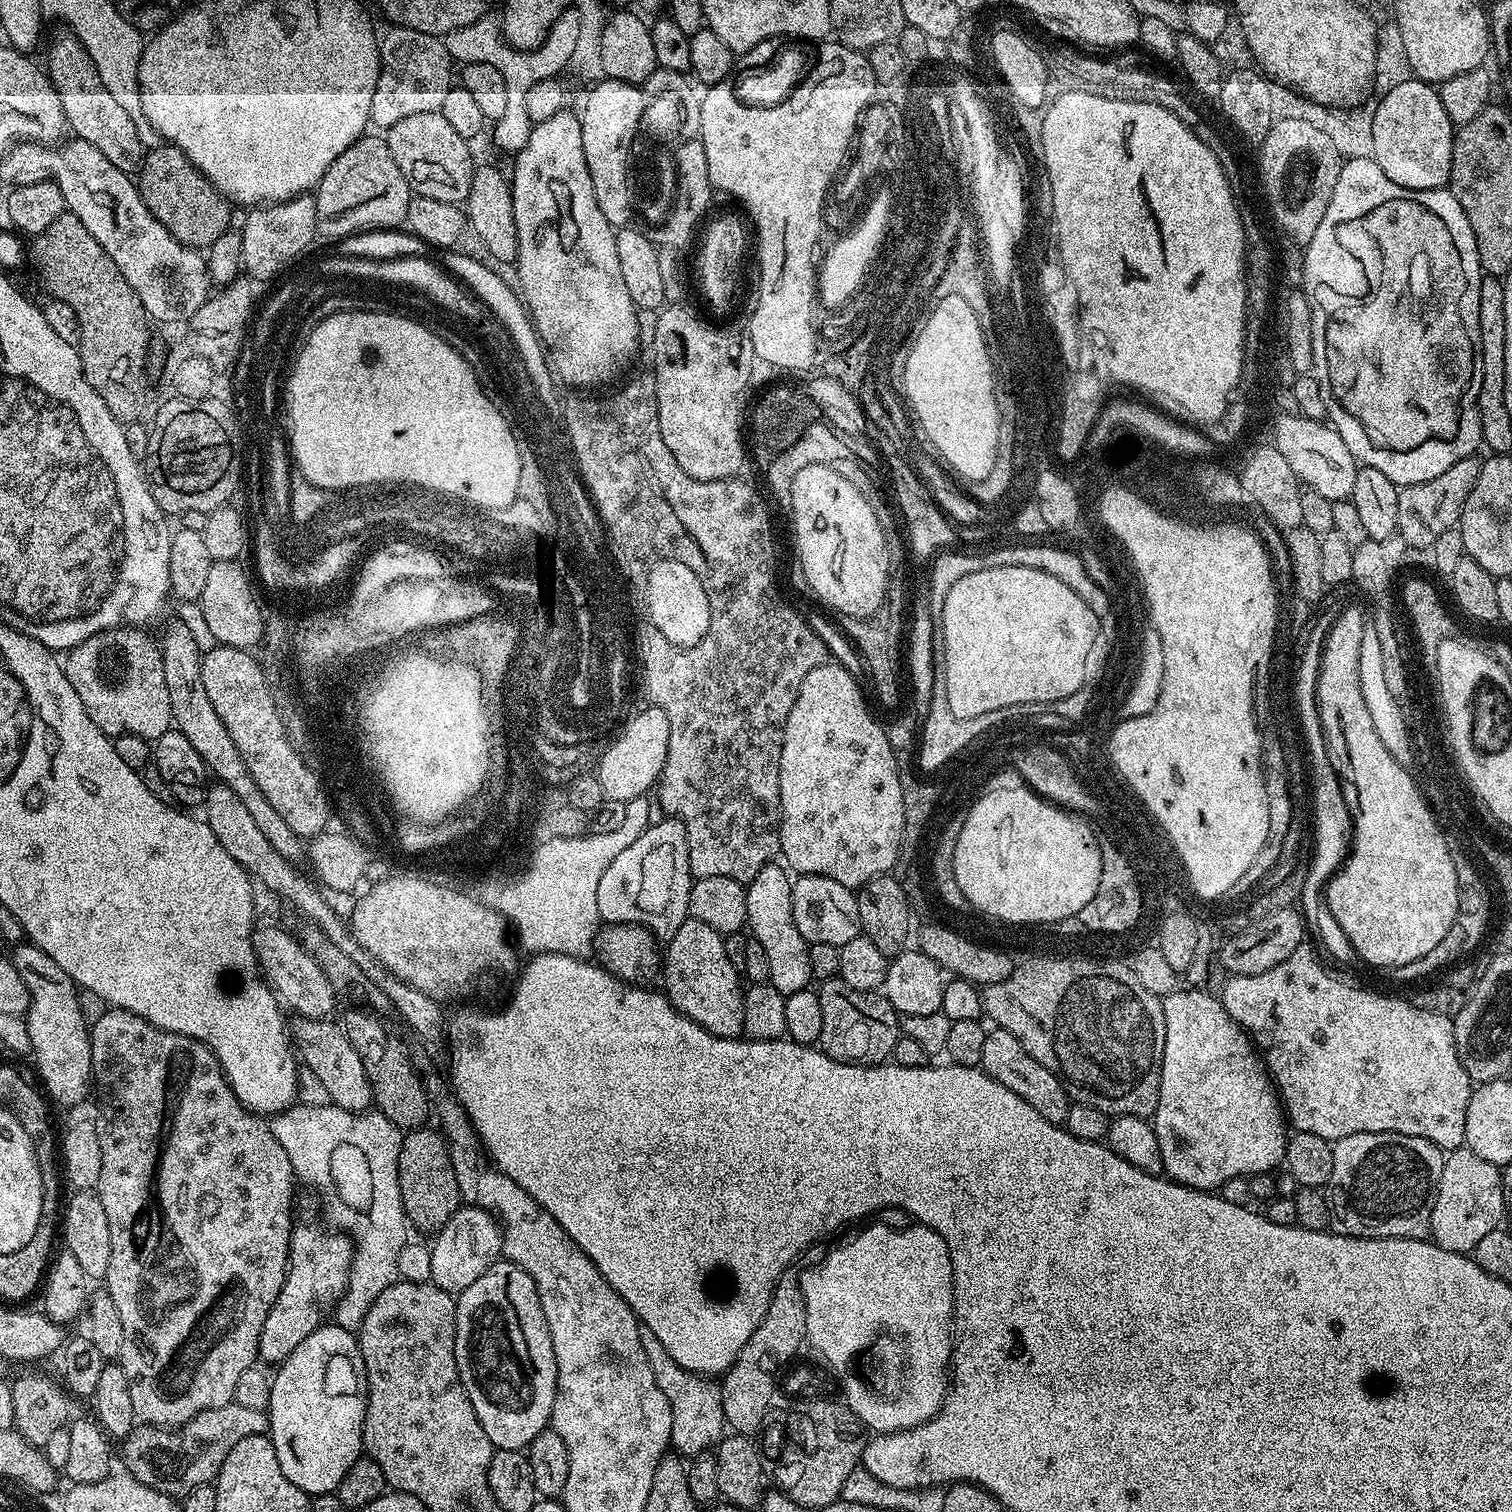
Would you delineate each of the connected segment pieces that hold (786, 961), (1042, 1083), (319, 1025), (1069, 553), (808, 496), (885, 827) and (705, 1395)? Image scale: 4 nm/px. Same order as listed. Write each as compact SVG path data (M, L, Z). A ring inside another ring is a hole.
M773 862L762 866L762 870L758 870L758 874L746 886L746 928L751 939L762 942L762 950L766 950L766 958L770 958L770 982L785 997L809 987L813 978L808 943L802 934L798 934L798 926L794 926L793 877L783 867L780 869L778 864Z
M993 1027L988 1032L986 1043L982 1046L979 1067L990 1078L1002 1082L1002 1086L1006 1086L1006 1090L1014 1090L1014 1094L1018 1094L1018 1098L1022 1098L1022 1102L1030 1102L1030 1106L1034 1106L1034 1110L1038 1110L1038 1114L1042 1114L1042 1118L1046 1118L1046 1122L1063 1125L1067 1121L1070 1101L1062 1082L1057 1076L1050 1074L1050 1070L1046 1070L1046 1066L1042 1066L1042 1062L1034 1062L1034 1058L1030 1058L1030 1054L1026 1054L1022 1042L1018 1042L1018 1038L1014 1038L1014 1034Z
M296 1016L293 1021L290 1024L290 1036L295 1041L295 1051L302 1064L304 1059L305 1066L312 1071L313 1078L324 1087L328 1095L325 1097L342 1110L369 1111L373 1107L372 1087L366 1078L362 1058L358 1058L358 1050L354 1050L350 1038L346 1038L343 1027L339 1023L331 1024L331 1019L315 1016Z
M1016 542L1013 543L1013 549L1011 551L1001 551L1000 549L995 551L995 555L991 555L989 559L980 559L979 557L959 554L955 556L954 553L944 553L944 559L939 560L939 564L936 564L935 570L935 595L934 600L931 602L931 607L936 610L943 609L944 607L944 595L950 590L950 586L954 586L954 582L958 582L958 578L962 578L966 574L974 574L978 570L986 570L987 568L1004 568L1005 565L1022 566L1023 568L1033 568L1034 570L1042 570L1046 574L1050 574L1054 578L1058 578L1058 582L1062 582L1066 586L1070 586L1070 590L1074 590L1074 594L1078 594L1078 598L1082 598L1082 602L1086 602L1086 606L1090 608L1096 608L1097 621L1104 622L1104 620L1111 621L1113 619L1112 604L1107 600L1104 595L1101 595L1100 591L1097 591L1096 585L1092 584L1091 580L1088 580L1088 575L1085 575L1083 567L1080 566L1080 562L1075 560L1075 551L1071 547L1059 548L1056 544L1042 544L1046 542Z
M808 464L806 470L799 470L793 482L790 527L796 531L796 556L800 559L804 580L822 603L833 608L833 613L869 612L873 615L883 606L889 587L884 582L886 572L882 568L884 540L880 540L880 528L876 528L876 520L872 520L872 512L868 504L864 504L862 494L843 472L826 464Z
M829 662L818 666L814 670L810 670L810 674L806 674L806 678L802 682L802 686L798 690L798 698L794 702L794 706L790 710L790 718L786 722L784 727L784 741L782 742L782 758L780 759L780 852L782 856L788 859L787 867L791 869L793 873L803 874L806 876L825 876L826 878L834 878L834 882L842 882L842 886L851 888L853 890L860 890L871 883L872 874L876 873L876 844L878 844L878 834L892 834L890 838L894 838L894 834L900 830L901 819L901 804L900 804L900 787L896 783L896 772L892 764L892 755L888 751L888 744L886 743L886 734L884 733L885 725L879 724L878 721L872 717L872 712L868 709L868 704L864 701L864 696L860 693L860 688L856 685L856 680L843 668L840 664L835 662Z
M640 1325L639 1337L646 1351L647 1361L654 1373L654 1380L671 1408L671 1447L683 1457L694 1456L718 1444L726 1430L719 1383L711 1377L688 1371L675 1362L669 1351L658 1341L649 1327Z

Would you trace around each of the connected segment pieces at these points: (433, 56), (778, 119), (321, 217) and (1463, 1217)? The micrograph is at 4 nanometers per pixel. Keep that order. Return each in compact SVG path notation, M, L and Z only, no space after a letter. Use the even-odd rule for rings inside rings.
M409 28L387 29L389 32L379 37L380 42L380 77L378 86L374 86L374 102L370 102L371 123L377 124L380 130L394 126L394 122L402 122L402 118L410 118L410 114L426 114L439 112L446 94L454 86L454 61L448 55L443 39L430 34L422 34L422 30Z
M828 38L817 43L814 50L818 54L816 60L806 60L806 66L802 70L802 78L798 78L790 92L784 92L778 100L748 100L740 98L736 90L726 81L718 82L707 89L708 93L700 96L700 135L698 139L706 150L706 163L710 165L710 182L717 193L725 192L736 200L744 203L746 211L752 215L756 223L756 240L760 243L760 249L756 256L760 259L760 293L756 296L756 309L752 317L746 320L750 342L753 348L760 348L761 356L768 356L765 365L776 369L779 364L790 361L793 366L806 364L806 350L808 350L808 327L810 327L810 310L808 309L808 264L810 263L810 246L816 244L816 212L820 212L820 192L824 192L824 184L828 184L828 176L832 176L832 168L840 164L840 156L844 156L844 144L848 144L848 132L852 132L852 120L856 120L856 112L860 112L860 104L869 104L877 95L876 73L877 69L870 66L867 55L855 48L848 48L845 44Z
M366 134L356 140L350 147L338 156L330 169L320 179L315 190L315 228L317 237L322 241L339 242L358 232L394 230L401 227L408 219L409 204L413 193L406 182L405 175L399 169L390 153L385 137Z
M1461 1146L1445 1155L1442 1178L1435 1189L1430 1236L1442 1250L1475 1253L1478 1242L1490 1230L1501 1227L1506 1203L1501 1165L1486 1162L1486 1158L1478 1158L1478 1154Z

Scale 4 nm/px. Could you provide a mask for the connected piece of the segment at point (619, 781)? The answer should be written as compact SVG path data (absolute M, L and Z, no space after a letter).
M655 706L647 707L637 711L637 720L629 725L628 733L625 733L624 739L620 740L612 752L598 757L598 775L607 799L627 802L651 793L651 788L653 791L657 787L659 778L664 773L670 746L670 718L666 718L666 710Z

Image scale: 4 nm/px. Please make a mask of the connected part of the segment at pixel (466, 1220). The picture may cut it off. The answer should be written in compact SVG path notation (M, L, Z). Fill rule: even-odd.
M461 1206L433 1240L436 1241L430 1244L430 1280L444 1292L465 1292L502 1256L502 1229L496 1217L481 1208Z

